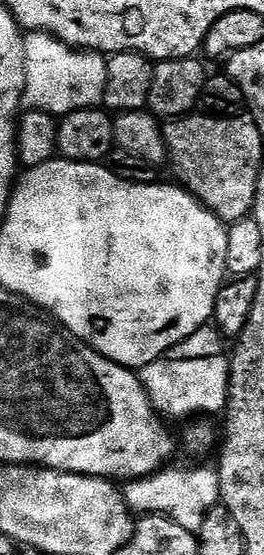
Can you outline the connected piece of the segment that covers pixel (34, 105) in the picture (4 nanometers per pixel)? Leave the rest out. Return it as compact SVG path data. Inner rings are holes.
M50 33L24 34L25 92L23 101L29 109L64 115L80 109L100 106L105 99L107 83L106 58L100 53L78 49Z

